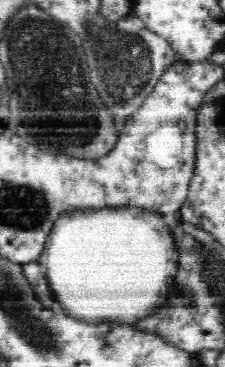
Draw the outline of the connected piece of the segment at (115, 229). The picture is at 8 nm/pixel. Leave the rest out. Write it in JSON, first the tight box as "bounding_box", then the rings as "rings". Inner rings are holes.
{"bounding_box":[38,210,177,322],"rings":[[[99,210],[69,216],[63,214],[55,223],[38,263],[47,266],[51,288],[69,316],[83,318],[87,322],[103,318],[135,322],[137,318],[151,314],[165,300],[177,266],[177,251],[161,215],[145,210]]]}

